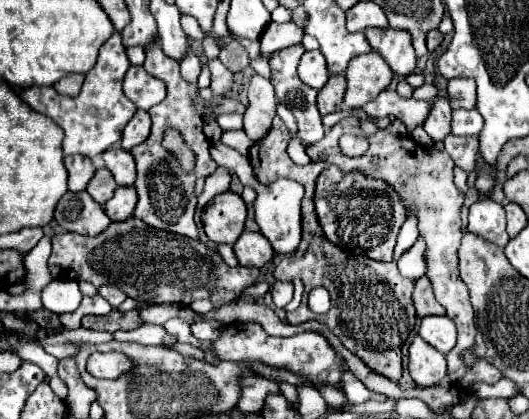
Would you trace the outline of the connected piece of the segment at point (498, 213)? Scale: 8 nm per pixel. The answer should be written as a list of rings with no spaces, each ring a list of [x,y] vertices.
[[[493,200],[475,202],[469,208],[467,232],[503,248],[509,242],[509,236],[505,232],[505,210],[503,210],[503,206],[493,202]]]

